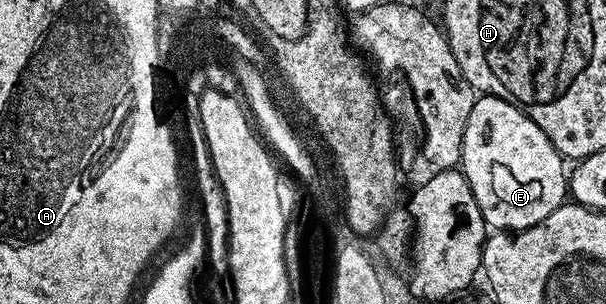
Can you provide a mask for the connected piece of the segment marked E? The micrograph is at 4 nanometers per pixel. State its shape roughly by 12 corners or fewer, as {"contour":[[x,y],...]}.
{"contour":[[476,97],[461,169],[492,231],[564,205],[569,178],[545,132]]}

